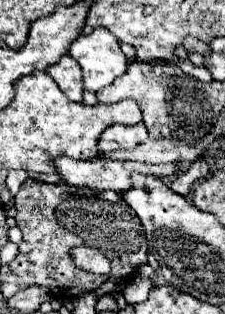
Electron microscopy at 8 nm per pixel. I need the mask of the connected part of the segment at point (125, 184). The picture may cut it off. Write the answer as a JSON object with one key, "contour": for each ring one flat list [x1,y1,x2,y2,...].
{"contour":[[61,157,55,159,57,163,57,173,61,175,61,179,65,179,67,185,75,185,75,187,89,187,95,191,117,191,123,193,127,189,131,189,131,175,139,173,139,175,151,175,151,177,171,177,179,171,177,163,165,163,165,165,147,165,147,163,137,163,137,161,115,161,115,159,107,159,107,157,93,157,89,161,77,161,71,157]]}

